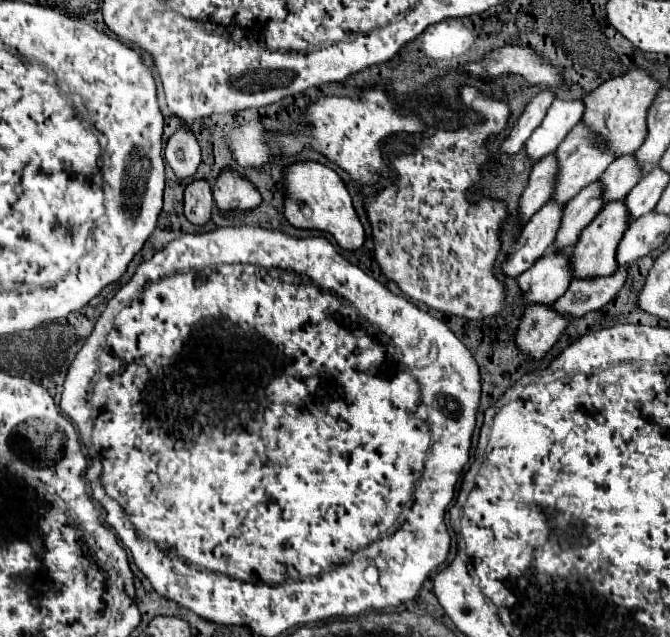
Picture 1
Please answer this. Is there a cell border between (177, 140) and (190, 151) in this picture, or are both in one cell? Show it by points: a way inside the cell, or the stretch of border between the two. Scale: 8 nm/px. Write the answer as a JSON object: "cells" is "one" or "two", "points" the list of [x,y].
{"cells":"one","points":[[184,144]]}

